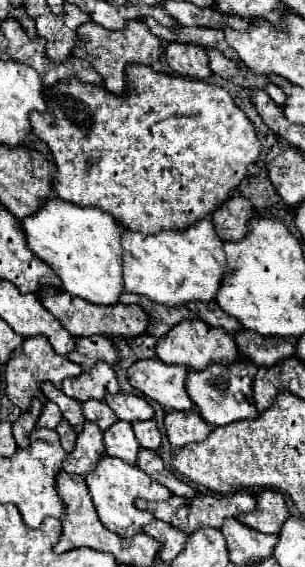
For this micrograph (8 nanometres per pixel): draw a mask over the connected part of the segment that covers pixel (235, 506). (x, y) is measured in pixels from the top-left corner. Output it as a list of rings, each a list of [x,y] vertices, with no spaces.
[[[236,492],[234,496],[210,496],[210,494],[204,494],[204,496],[196,496],[196,498],[180,498],[180,496],[172,496],[170,500],[166,502],[136,502],[136,506],[140,510],[146,510],[150,512],[156,520],[162,520],[162,522],[168,522],[170,526],[174,526],[176,530],[184,532],[186,536],[194,534],[198,528],[202,526],[212,526],[212,528],[222,528],[222,524],[228,520],[228,518],[236,518],[240,514],[246,514],[246,512],[254,512],[256,510],[256,498],[252,494],[246,494],[246,492]]]

